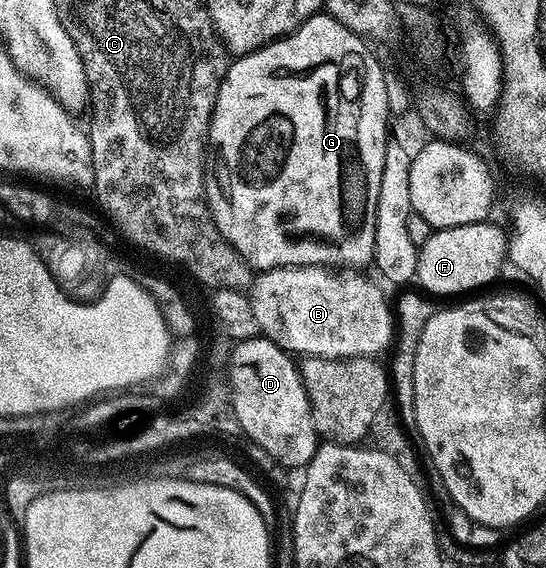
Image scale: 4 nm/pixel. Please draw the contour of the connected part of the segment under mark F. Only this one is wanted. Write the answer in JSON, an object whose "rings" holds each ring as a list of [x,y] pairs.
{"rings":[[[489,220],[474,224],[462,224],[445,230],[433,230],[430,240],[426,240],[426,244],[418,247],[416,252],[415,281],[420,282],[419,289],[432,296],[435,296],[434,294],[460,294],[456,296],[464,296],[469,292],[480,292],[491,287],[488,285],[499,276],[500,269],[506,266],[508,257],[508,234],[505,227],[503,230],[502,227],[495,226],[494,222]]]}

